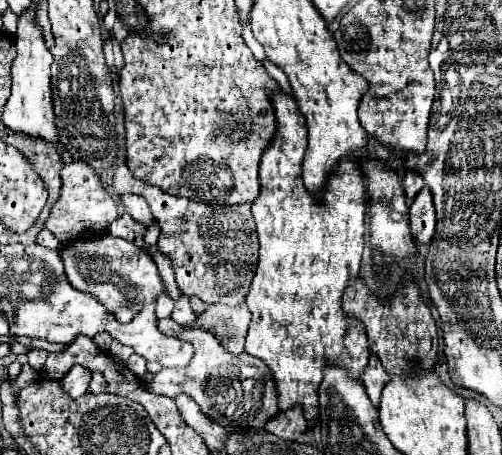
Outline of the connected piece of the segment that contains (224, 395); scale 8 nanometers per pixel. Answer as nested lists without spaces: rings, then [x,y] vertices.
[[[172,318],[158,320],[158,330],[166,336],[192,340],[195,354],[186,367],[163,368],[156,376],[152,376],[151,373],[144,375],[142,383],[146,390],[164,396],[188,394],[200,406],[200,410],[206,412],[206,416],[222,424],[228,432],[260,426],[274,418],[274,414],[278,414],[276,386],[270,368],[260,358],[254,358],[246,352],[234,356],[226,352],[210,332],[204,332],[200,328],[186,330]]]

